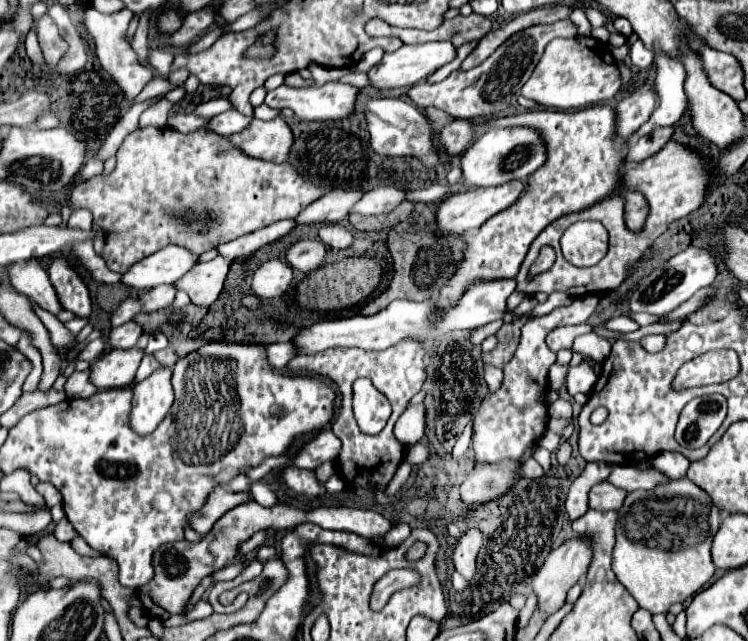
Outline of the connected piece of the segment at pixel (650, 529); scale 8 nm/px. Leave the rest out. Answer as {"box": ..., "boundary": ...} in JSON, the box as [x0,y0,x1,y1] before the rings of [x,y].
{"box":[612,477,722,613],"boundary":[[[688,477],[668,481],[658,489],[632,491],[626,495],[618,513],[616,545],[612,551],[612,571],[616,579],[628,589],[636,603],[654,613],[666,613],[672,603],[684,601],[698,593],[714,575],[714,563],[710,559],[712,539],[722,523],[722,511],[710,501],[710,497],[694,485]]]}

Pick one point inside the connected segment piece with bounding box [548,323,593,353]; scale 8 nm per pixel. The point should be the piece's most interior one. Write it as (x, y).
(562, 337)

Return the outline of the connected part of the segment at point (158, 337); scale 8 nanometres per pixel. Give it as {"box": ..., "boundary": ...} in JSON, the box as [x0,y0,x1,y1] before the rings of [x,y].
{"box":[144,332,168,355],"boundary":[[[156,332],[149,337],[148,344],[144,349],[145,355],[150,355],[154,351],[162,350],[168,345],[168,339],[165,334]]]}

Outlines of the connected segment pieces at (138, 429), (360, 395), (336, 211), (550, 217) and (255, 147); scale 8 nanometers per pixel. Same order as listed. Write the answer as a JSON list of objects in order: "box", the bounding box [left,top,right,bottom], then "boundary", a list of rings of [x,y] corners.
[{"box":[130,367,174,435],"boundary":[[[160,367],[148,379],[138,381],[134,385],[132,411],[130,411],[130,427],[138,435],[148,435],[156,429],[156,425],[166,417],[172,407],[174,391],[170,385],[172,371],[168,367]]]},{"box":[352,379,390,435],"boundary":[[[356,379],[352,385],[354,391],[354,415],[362,433],[376,435],[384,429],[390,417],[390,403],[382,393],[372,385],[370,379]]]},{"box":[294,189,364,225],"boundary":[[[348,189],[348,191],[330,191],[322,195],[318,201],[312,201],[298,217],[294,217],[296,225],[306,223],[336,223],[348,215],[348,209],[362,197],[364,193],[360,189]]]},{"box":[436,105,626,315],"boundary":[[[594,105],[580,111],[526,111],[514,117],[486,119],[490,127],[532,127],[542,133],[542,141],[546,145],[546,161],[542,169],[536,169],[524,189],[524,197],[518,197],[510,209],[496,213],[482,225],[474,237],[468,239],[468,233],[462,235],[464,249],[462,261],[456,265],[456,271],[448,279],[448,283],[440,289],[440,297],[436,303],[436,315],[444,313],[452,305],[458,303],[460,295],[476,281],[492,281],[492,279],[514,279],[518,267],[522,265],[530,243],[538,237],[538,233],[552,223],[554,219],[576,213],[592,203],[608,197],[618,181],[624,167],[624,149],[626,141],[616,139],[614,129],[616,113],[610,105]]]},{"box":[230,117,294,163],"boundary":[[[254,117],[246,129],[230,135],[230,143],[242,149],[248,157],[282,163],[288,159],[294,137],[282,117],[270,121],[260,121]]]}]

